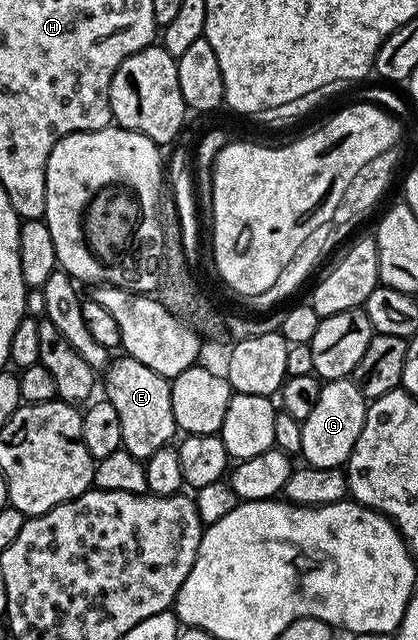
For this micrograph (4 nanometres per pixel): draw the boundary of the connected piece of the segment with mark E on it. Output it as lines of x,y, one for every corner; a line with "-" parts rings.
120,355
117,361
115,358
108,368
103,370
102,393
114,407
114,411
118,411
118,424
122,426
122,447
130,455
147,459
150,455
154,455
154,451
169,444
173,440
172,436
177,436
178,430
172,402
172,382
169,378
158,375
158,371
150,371
150,367
146,367
146,363
138,363
138,359
127,355

